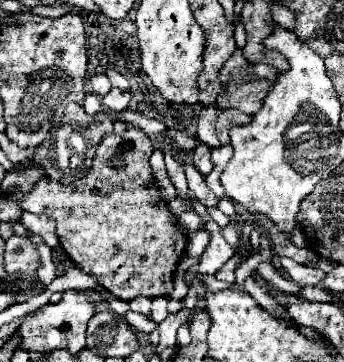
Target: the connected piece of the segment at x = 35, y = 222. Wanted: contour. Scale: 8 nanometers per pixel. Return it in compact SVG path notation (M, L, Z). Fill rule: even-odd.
M23 212L23 220L21 224L29 230L33 230L33 234L41 234L43 242L51 248L55 248L59 244L59 239L56 231L56 224L54 221L45 216L37 214L29 214L29 212Z

